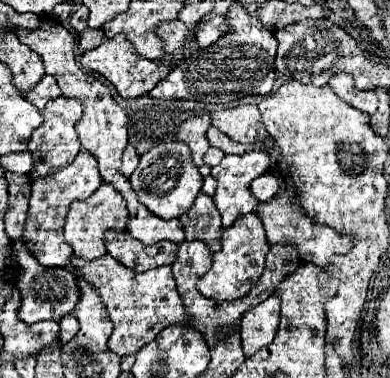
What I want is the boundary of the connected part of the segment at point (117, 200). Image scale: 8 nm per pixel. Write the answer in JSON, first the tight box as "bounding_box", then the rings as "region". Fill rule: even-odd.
{"bounding_box":[65,183,129,261],"region":[[[103,183],[91,197],[87,197],[83,201],[75,201],[71,205],[71,211],[69,211],[67,223],[65,223],[65,241],[73,247],[75,257],[81,257],[87,261],[99,259],[105,255],[103,233],[109,229],[125,231],[127,221],[129,221],[129,215],[127,215],[125,199],[117,191],[113,191],[113,187]]]}

